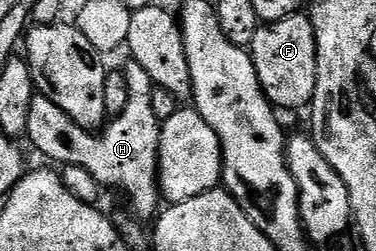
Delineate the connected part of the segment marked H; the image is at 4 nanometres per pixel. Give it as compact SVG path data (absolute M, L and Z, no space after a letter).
M127 61L122 71L128 84L130 97L128 106L118 116L113 117L95 135L91 129L76 126L56 102L35 95L28 114L26 136L34 143L34 148L42 156L55 160L58 166L82 166L92 174L92 178L103 189L115 188L130 199L129 211L139 221L157 217L160 212L160 193L158 190L158 147L162 125L152 111L152 90L148 74L139 63Z

